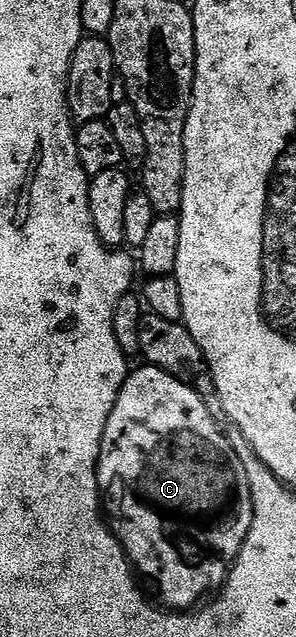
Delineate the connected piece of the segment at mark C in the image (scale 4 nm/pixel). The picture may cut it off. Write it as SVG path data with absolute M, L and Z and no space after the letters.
M142 367L136 372L135 369L128 371L127 380L121 386L121 394L117 394L113 414L109 414L109 422L105 422L105 434L101 438L101 454L99 455L101 508L105 513L111 533L118 538L119 545L123 547L123 553L130 560L132 569L141 577L142 583L146 585L149 592L149 587L151 587L150 595L164 609L191 610L202 605L208 597L222 589L227 582L227 575L231 573L231 568L235 565L235 559L241 554L241 548L245 546L247 535L253 526L253 498L249 490L249 478L245 478L245 466L241 466L241 458L237 458L233 446L229 446L226 431L221 427L220 421L213 419L209 414L205 402L199 397L194 387L156 368Z

